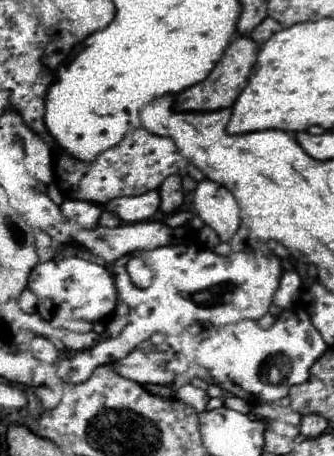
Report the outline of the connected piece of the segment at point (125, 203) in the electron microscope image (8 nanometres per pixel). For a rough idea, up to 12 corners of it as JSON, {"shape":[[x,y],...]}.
{"shape":[[157,190],[115,200],[123,222],[149,220],[159,208]]}

